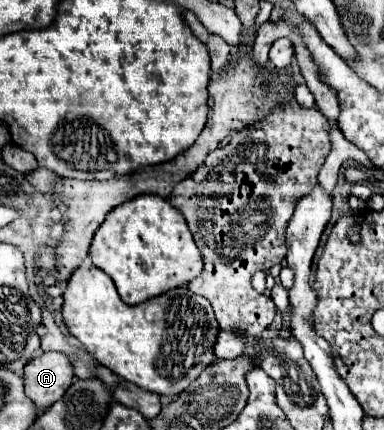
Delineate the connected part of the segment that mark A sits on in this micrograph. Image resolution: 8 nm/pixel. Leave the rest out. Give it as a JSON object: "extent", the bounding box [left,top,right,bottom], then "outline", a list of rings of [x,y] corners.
{"extent":[24,353,72,411],"outline":[[[44,353],[24,367],[24,391],[38,411],[46,411],[62,399],[72,377],[72,365],[64,353]]]}

